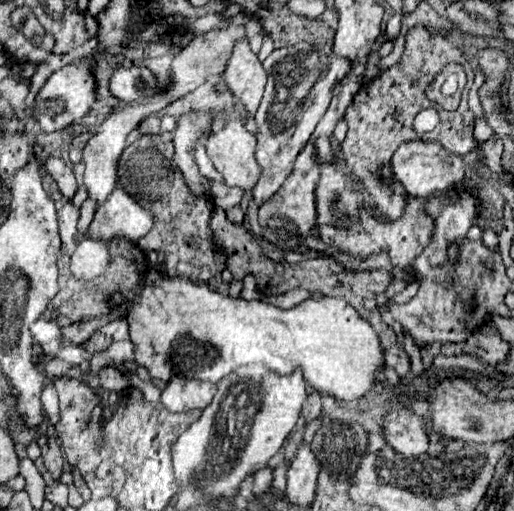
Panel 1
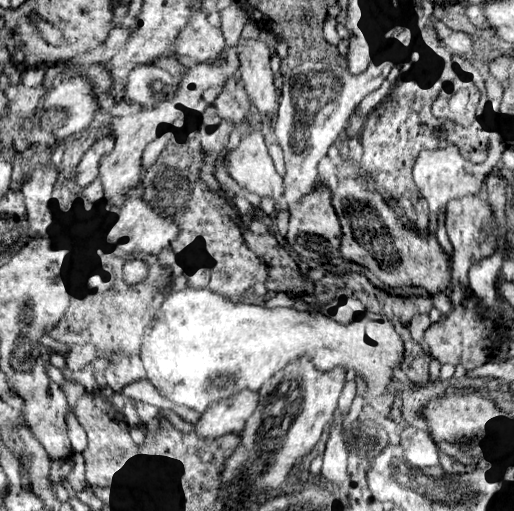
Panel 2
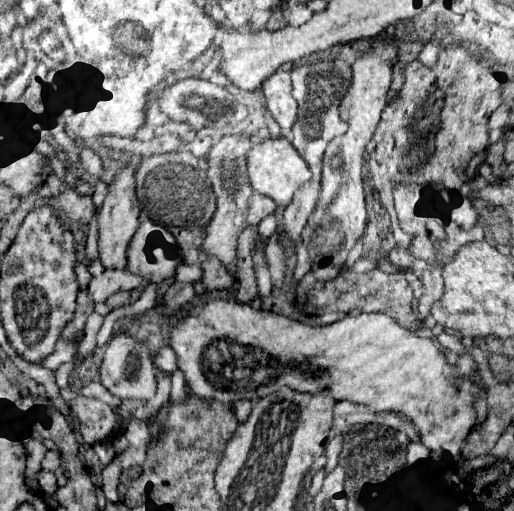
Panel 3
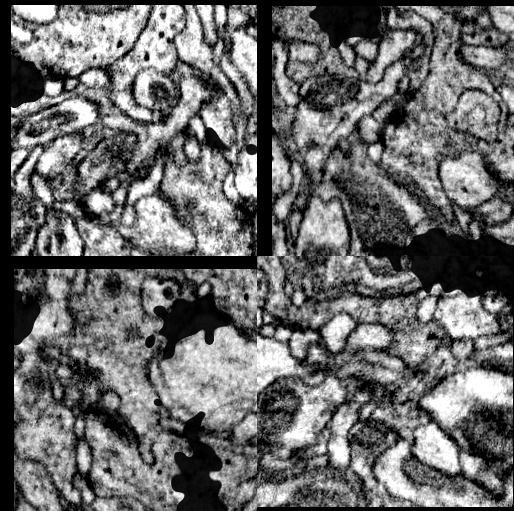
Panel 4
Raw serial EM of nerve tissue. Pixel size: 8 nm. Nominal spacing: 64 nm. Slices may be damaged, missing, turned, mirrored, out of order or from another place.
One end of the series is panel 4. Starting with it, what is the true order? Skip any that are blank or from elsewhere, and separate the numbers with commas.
4, 2, 1, 3

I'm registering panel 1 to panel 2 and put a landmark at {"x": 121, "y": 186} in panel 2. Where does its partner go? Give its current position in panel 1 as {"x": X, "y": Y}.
{"x": 103, "y": 169}

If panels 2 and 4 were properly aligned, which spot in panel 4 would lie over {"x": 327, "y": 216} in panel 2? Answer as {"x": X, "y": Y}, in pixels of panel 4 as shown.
{"x": 340, "y": 221}

